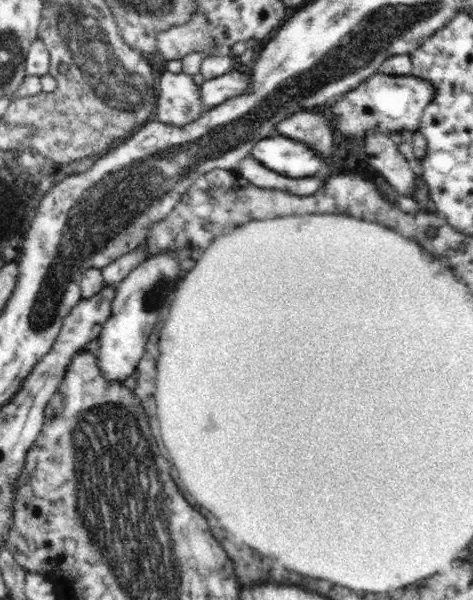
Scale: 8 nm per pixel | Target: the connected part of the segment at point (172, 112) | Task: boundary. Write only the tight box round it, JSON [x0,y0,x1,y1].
[155,71,208,126]

